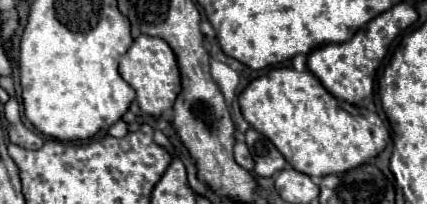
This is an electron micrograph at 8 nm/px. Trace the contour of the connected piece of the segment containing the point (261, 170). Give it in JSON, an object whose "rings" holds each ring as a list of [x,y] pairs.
{"rings":[[[250,128],[246,132],[246,146],[250,148],[250,154],[252,154],[252,160],[254,160],[254,174],[256,176],[270,178],[276,172],[280,172],[282,168],[286,168],[286,160],[276,150],[276,146],[266,136],[256,132],[254,128]]]}

